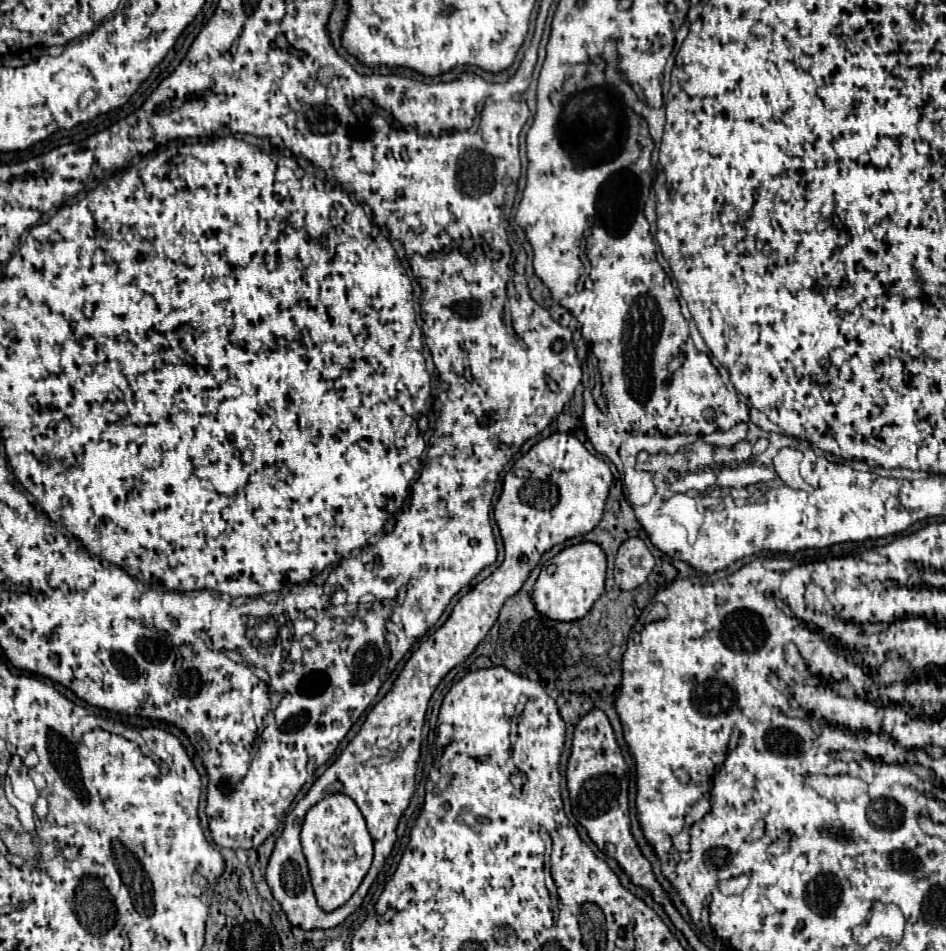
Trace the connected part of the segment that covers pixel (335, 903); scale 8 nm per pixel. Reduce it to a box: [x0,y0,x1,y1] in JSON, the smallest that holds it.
[301,793,373,911]

